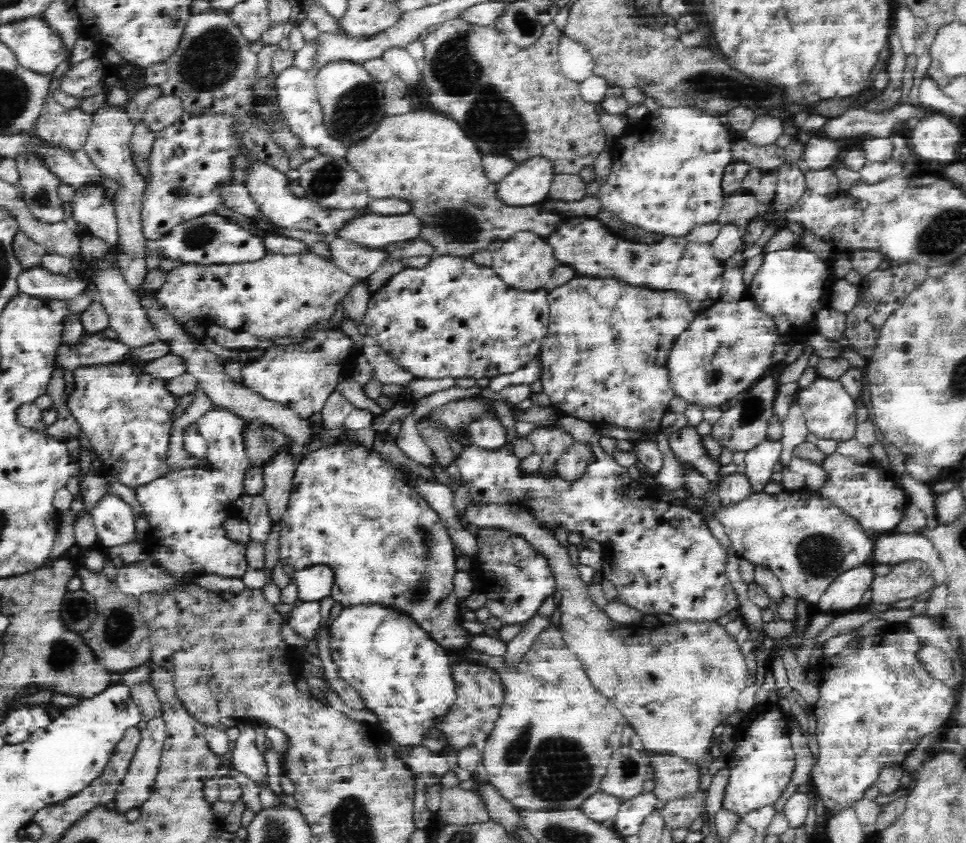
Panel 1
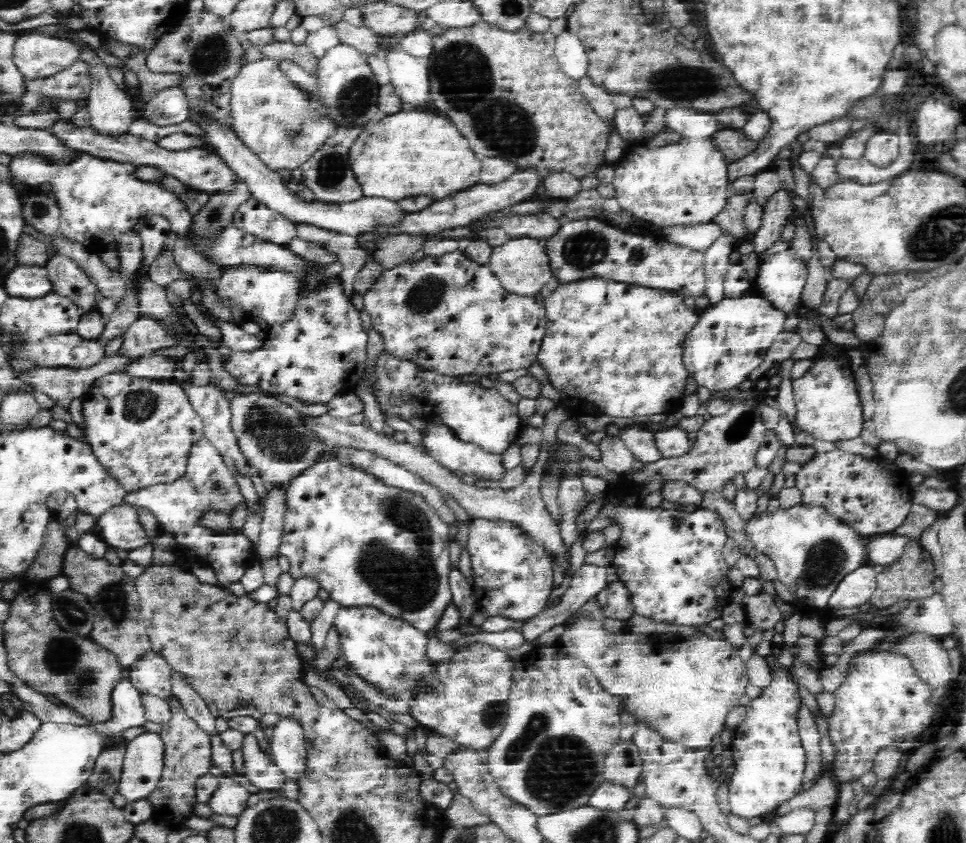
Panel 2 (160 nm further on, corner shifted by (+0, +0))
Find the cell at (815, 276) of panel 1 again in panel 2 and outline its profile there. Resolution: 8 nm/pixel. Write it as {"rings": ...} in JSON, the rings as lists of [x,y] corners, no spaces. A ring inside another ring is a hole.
{"rings":[[[789,248],[765,255],[753,281],[753,292],[787,317],[794,315],[803,306],[802,292],[807,281],[808,266],[809,263]]]}

